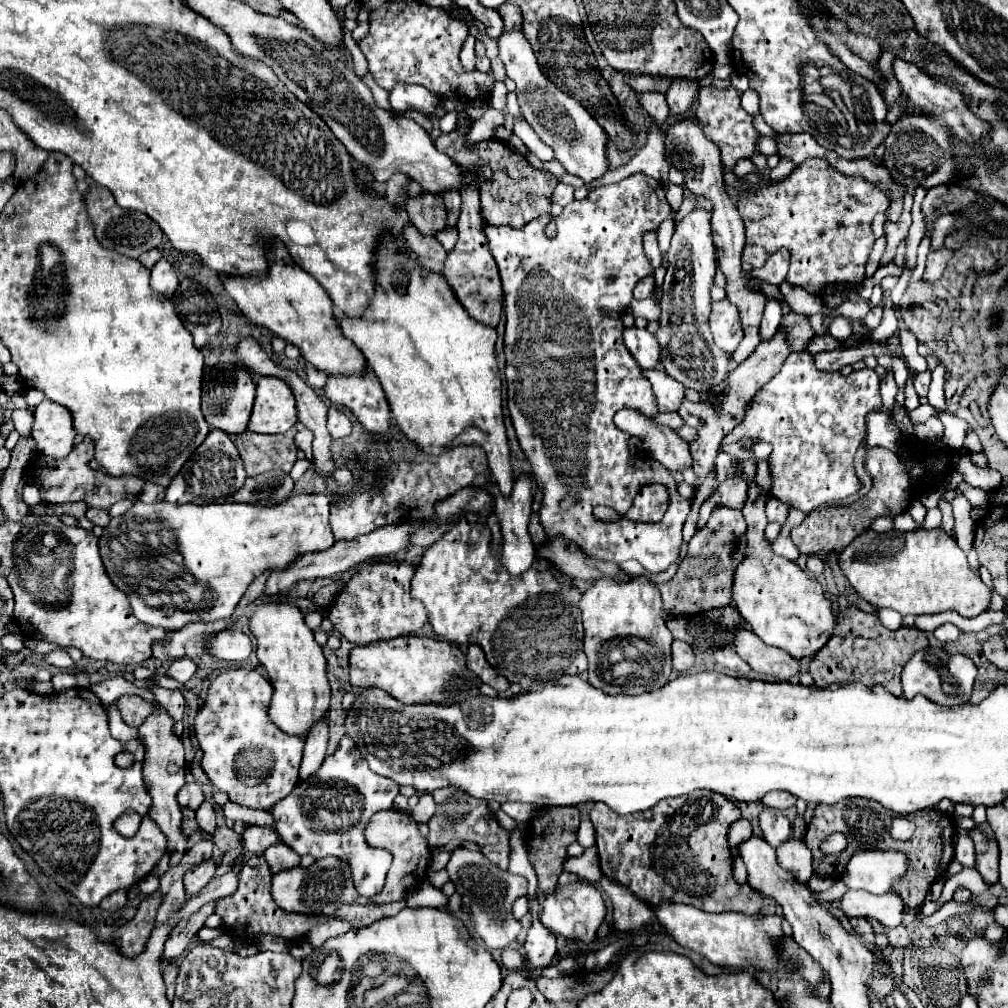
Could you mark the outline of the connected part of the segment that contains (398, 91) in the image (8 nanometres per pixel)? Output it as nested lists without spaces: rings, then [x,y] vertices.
[[[397,83],[389,91],[389,103],[391,103],[391,109],[397,113],[419,111],[425,115],[433,115],[437,97],[431,95],[425,87],[411,85],[411,83]]]

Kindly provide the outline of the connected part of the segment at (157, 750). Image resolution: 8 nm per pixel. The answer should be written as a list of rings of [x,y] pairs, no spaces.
[[[153,713],[145,719],[145,723],[139,727],[139,737],[145,741],[145,765],[143,765],[143,779],[147,783],[149,795],[153,799],[153,805],[149,809],[149,817],[159,825],[159,829],[165,833],[167,837],[167,853],[169,853],[169,863],[175,865],[179,863],[179,859],[183,857],[183,853],[187,851],[187,843],[189,837],[183,833],[181,829],[181,821],[183,821],[183,813],[181,807],[177,805],[177,791],[185,785],[185,757],[183,757],[183,743],[179,737],[173,735],[171,731],[173,727],[173,719],[165,713]]]

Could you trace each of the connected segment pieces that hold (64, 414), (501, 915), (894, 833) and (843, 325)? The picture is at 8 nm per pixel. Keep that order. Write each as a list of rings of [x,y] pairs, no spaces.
[[[43,401],[35,409],[35,423],[33,423],[33,439],[37,451],[49,455],[53,459],[63,459],[73,449],[75,429],[71,421],[71,413],[51,401]]]
[[[465,847],[451,853],[447,873],[455,883],[463,905],[469,907],[469,919],[483,943],[489,949],[505,949],[513,945],[521,933],[521,921],[513,921],[515,917],[511,917],[511,903],[527,895],[527,879],[495,867],[483,853],[469,851]]]
[[[895,817],[891,821],[891,827],[889,827],[889,833],[893,839],[899,839],[899,841],[909,841],[911,835],[915,833],[915,821],[911,819],[905,819],[905,817]]]
[[[837,315],[837,317],[831,321],[831,325],[829,325],[829,333],[831,333],[835,339],[843,341],[843,339],[847,339],[847,337],[853,333],[853,325],[851,325],[851,321],[849,321],[847,317]]]

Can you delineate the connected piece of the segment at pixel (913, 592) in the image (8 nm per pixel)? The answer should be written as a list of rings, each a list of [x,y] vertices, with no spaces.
[[[919,527],[907,533],[865,531],[841,551],[839,565],[847,581],[867,603],[873,607],[891,607],[901,615],[953,609],[964,618],[972,618],[987,611],[991,603],[991,589],[969,567],[955,535],[947,535],[943,529]]]

